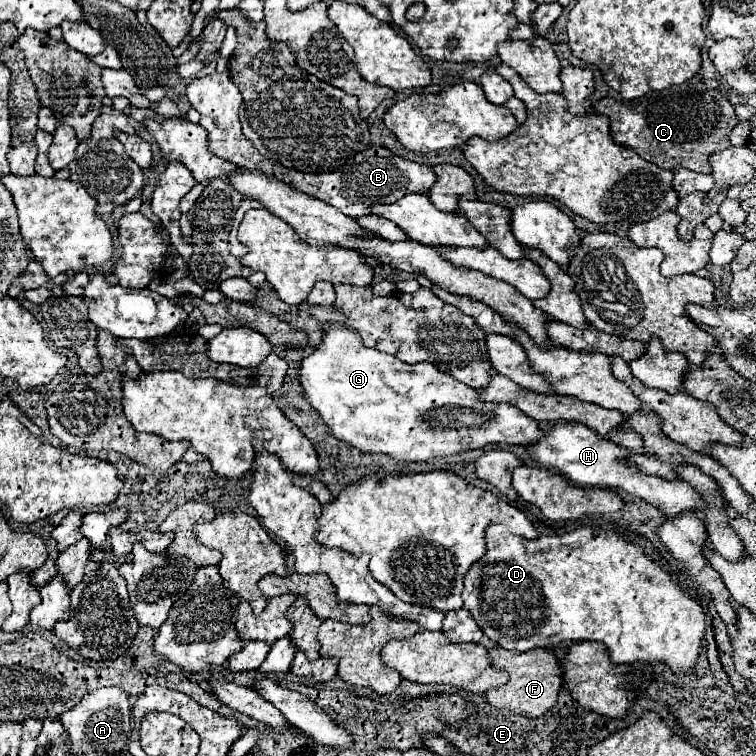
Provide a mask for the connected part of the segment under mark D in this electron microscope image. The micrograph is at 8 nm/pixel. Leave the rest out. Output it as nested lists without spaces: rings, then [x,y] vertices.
[[[492,524],[486,530],[486,548],[486,554],[466,574],[462,600],[484,634],[502,648],[528,652],[550,648],[564,640],[594,640],[608,648],[614,664],[662,662],[678,676],[690,676],[694,672],[706,634],[702,606],[682,592],[674,574],[644,554],[642,546],[624,540],[614,530],[598,530],[592,526],[562,536],[524,540],[510,534],[504,524]]]

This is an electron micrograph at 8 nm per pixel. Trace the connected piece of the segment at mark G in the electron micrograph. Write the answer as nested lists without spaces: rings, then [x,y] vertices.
[[[328,322],[326,330],[322,332],[320,344],[312,350],[310,356],[302,358],[300,382],[306,400],[314,410],[318,410],[332,434],[338,440],[356,446],[364,454],[386,454],[404,462],[420,462],[458,454],[470,448],[482,448],[486,444],[526,446],[542,434],[538,424],[518,408],[510,404],[492,404],[478,400],[476,390],[454,380],[450,374],[440,372],[430,362],[406,364],[392,354],[368,348],[362,344],[360,334],[354,328],[348,328],[340,322]]]

